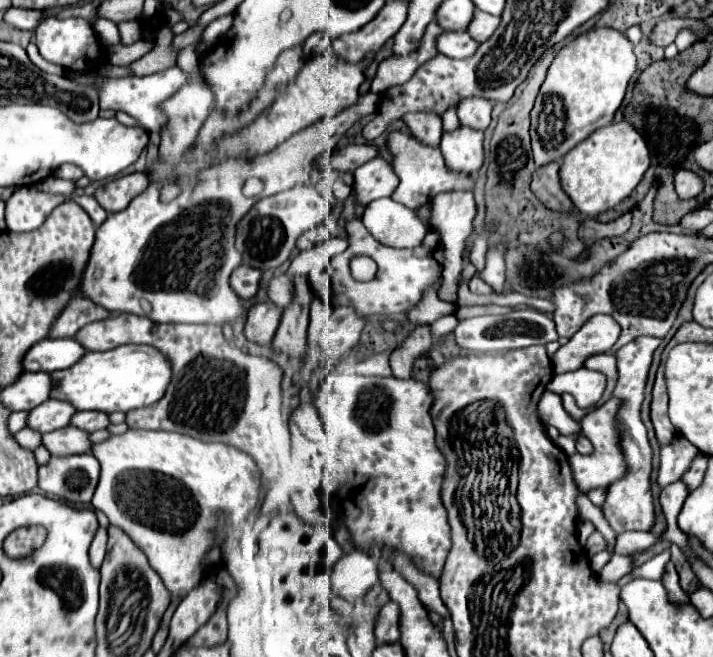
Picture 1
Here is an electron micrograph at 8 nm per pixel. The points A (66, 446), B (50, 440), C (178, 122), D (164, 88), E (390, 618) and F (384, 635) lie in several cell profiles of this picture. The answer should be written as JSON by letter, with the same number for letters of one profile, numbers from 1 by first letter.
{"A":1,"B":1,"C":2,"D":3,"E":4,"F":4}

